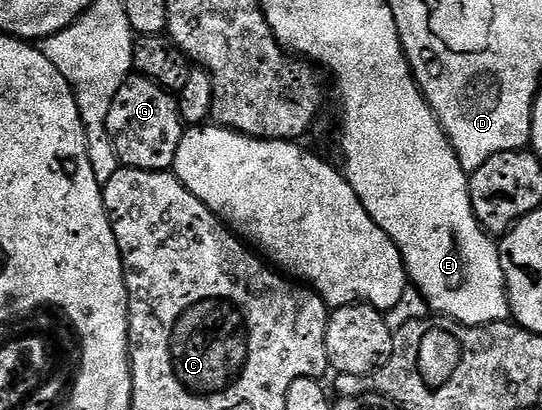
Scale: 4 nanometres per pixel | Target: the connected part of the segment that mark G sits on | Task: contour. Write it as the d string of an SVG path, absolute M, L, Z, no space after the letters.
M131 74L124 85L120 85L116 101L112 101L112 109L108 113L108 133L121 166L145 171L170 171L184 134L177 98L148 76Z

